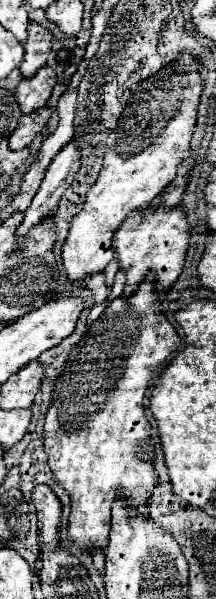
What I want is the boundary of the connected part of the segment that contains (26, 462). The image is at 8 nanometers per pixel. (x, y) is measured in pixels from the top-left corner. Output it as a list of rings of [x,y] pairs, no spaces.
[[[26,448],[20,462],[20,480],[20,490],[26,500],[32,500],[32,488],[36,484],[48,484],[50,488],[56,486],[54,474],[46,464],[46,454],[42,448]]]

